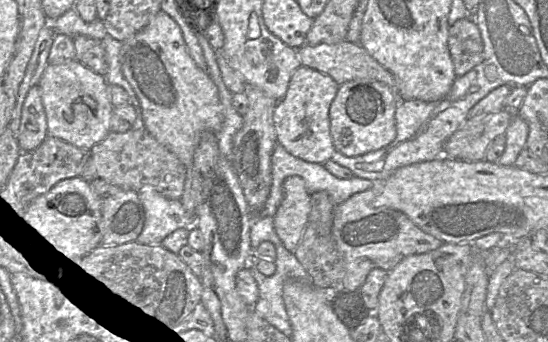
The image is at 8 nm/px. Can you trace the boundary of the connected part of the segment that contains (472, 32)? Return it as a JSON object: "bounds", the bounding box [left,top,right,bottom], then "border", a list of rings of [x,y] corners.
{"bounds":[448,19,483,77],"border":[[[459,19],[449,27],[448,47],[456,77],[465,75],[483,61],[483,39],[471,19]]]}

